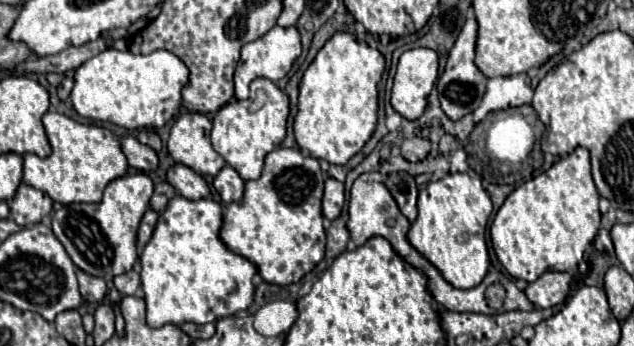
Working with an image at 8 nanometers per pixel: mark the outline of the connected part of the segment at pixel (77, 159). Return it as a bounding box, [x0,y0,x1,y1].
[23,112,129,204]

